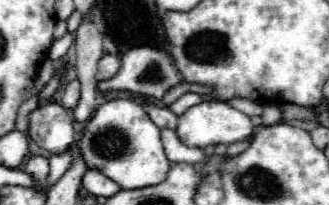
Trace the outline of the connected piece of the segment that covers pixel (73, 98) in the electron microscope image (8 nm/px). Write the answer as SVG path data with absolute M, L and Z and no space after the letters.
M69 81L67 87L65 87L65 93L63 93L63 105L67 109L73 109L77 103L79 103L79 95L81 95L81 89L79 89L79 81Z

